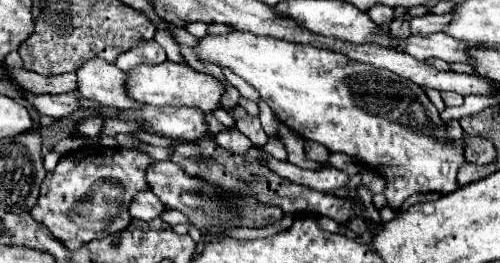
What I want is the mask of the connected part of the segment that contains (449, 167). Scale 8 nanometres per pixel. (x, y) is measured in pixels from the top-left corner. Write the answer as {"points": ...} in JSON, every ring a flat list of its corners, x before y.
{"points":[[232,30,222,36,200,38,200,44,194,46,194,50,200,58,210,60,218,66,226,66,234,70,238,76,242,76,248,84,252,84,258,90,260,98,272,108,274,116,298,136,324,144,330,152,342,152,352,158,358,158,360,164,384,176,386,180,384,196,392,210,398,212,402,202,412,194,418,192,450,194,458,188,456,172,466,162,464,160,466,136,454,140,448,138,446,146,446,124,442,124,442,118,434,108,434,104,424,94,424,88,416,86,414,82,400,78,388,70,376,68,372,64,352,62,346,56,332,50,292,44,238,30]]}

